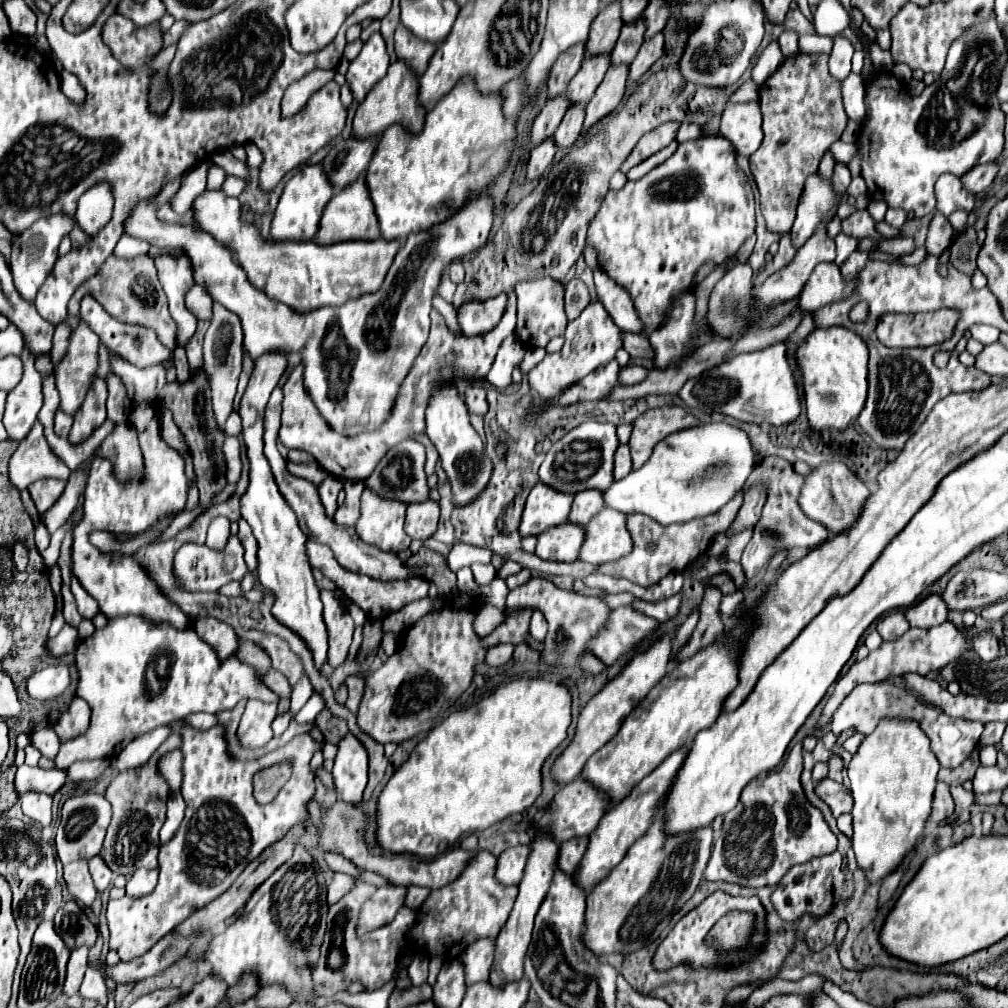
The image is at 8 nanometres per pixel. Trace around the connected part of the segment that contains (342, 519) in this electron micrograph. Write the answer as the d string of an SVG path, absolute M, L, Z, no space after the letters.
M346 482L344 484L346 490L346 502L338 508L334 520L342 526L356 526L358 518L360 518L360 494L364 490L364 482Z

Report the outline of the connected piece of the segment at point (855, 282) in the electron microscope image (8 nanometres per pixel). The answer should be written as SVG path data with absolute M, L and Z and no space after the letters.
M834 263L818 264L800 292L800 308L804 312L818 310L822 306L840 302L850 298L860 286L860 276L856 274L852 280L844 280L840 268Z

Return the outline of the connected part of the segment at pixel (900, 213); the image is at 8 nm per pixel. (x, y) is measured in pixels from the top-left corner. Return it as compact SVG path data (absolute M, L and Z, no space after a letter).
M888 208L884 219L889 225L900 229L907 220L907 213L902 209Z

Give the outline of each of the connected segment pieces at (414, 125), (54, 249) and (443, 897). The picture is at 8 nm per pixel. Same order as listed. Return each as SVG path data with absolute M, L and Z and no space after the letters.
M398 60L390 64L388 74L370 90L370 94L358 106L354 122L352 122L352 134L358 140L376 138L392 124L400 124L404 130L418 134L424 126L424 116L426 116L426 110L418 102L418 80L412 72L408 74L408 66Z
M50 214L46 218L36 220L28 230L24 230L22 234L14 236L12 240L12 256L10 256L10 268L12 268L12 276L14 276L14 284L20 292L20 296L28 302L36 300L36 292L48 278L54 262L58 258L58 246L62 242L62 238L72 230L74 218L72 216L64 216L64 214Z
M478 850L462 870L462 874L442 888L430 890L430 896L422 902L418 910L402 906L396 918L376 930L358 934L358 916L362 904L374 894L374 886L358 882L350 894L330 906L328 928L324 944L320 948L320 962L314 968L314 980L318 982L318 992L326 998L346 990L352 982L360 982L366 992L382 988L386 982L394 980L396 988L408 990L412 980L408 970L400 966L402 952L406 954L406 944L426 944L434 946L434 956L440 960L456 958L466 946L482 938L496 938L518 896L518 886L498 886L494 882L496 856L488 850Z

